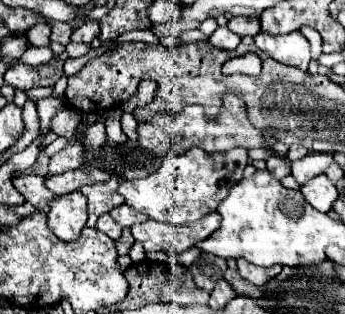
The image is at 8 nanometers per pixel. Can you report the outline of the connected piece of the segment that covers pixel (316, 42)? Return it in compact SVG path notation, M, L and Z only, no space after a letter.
M305 26L301 28L301 32L303 35L308 39L311 45L311 59L317 61L319 58L319 55L322 53L322 39L319 33L309 27Z

